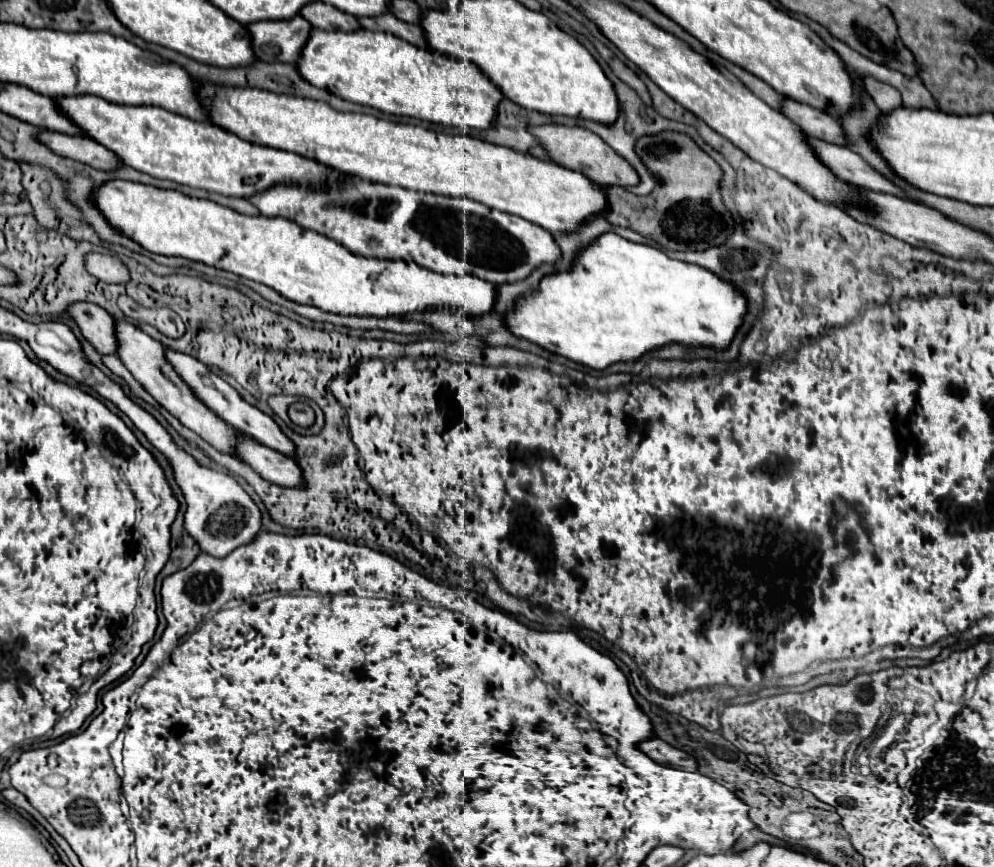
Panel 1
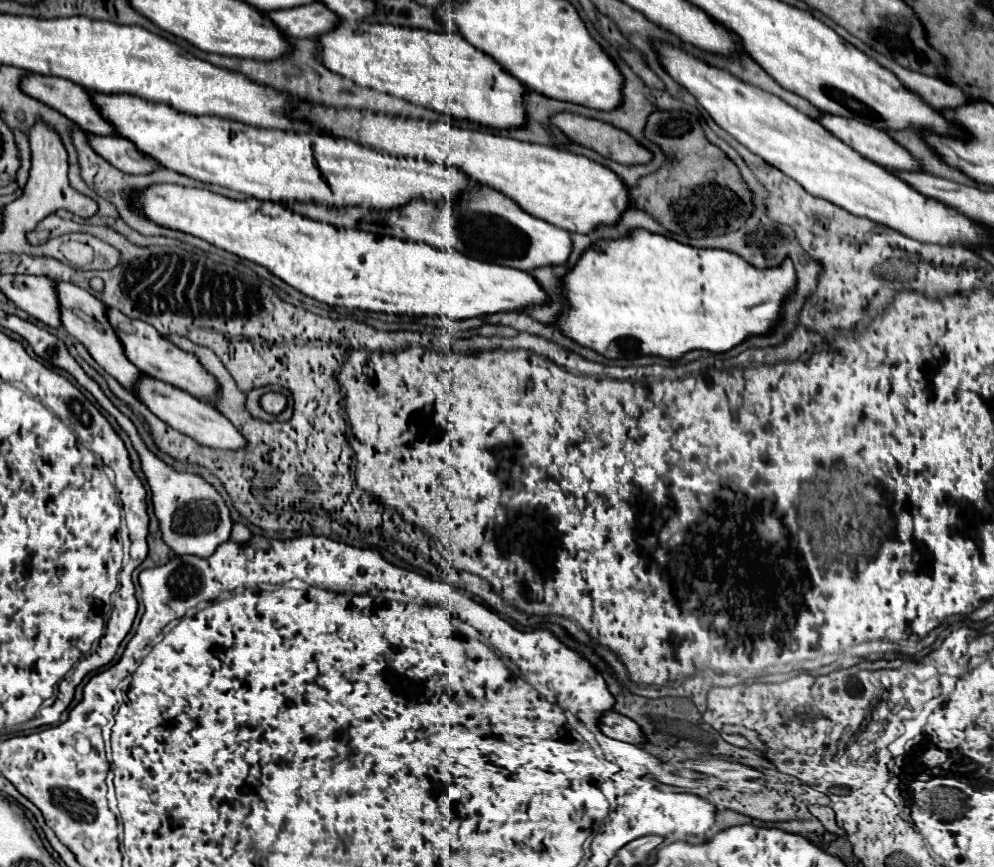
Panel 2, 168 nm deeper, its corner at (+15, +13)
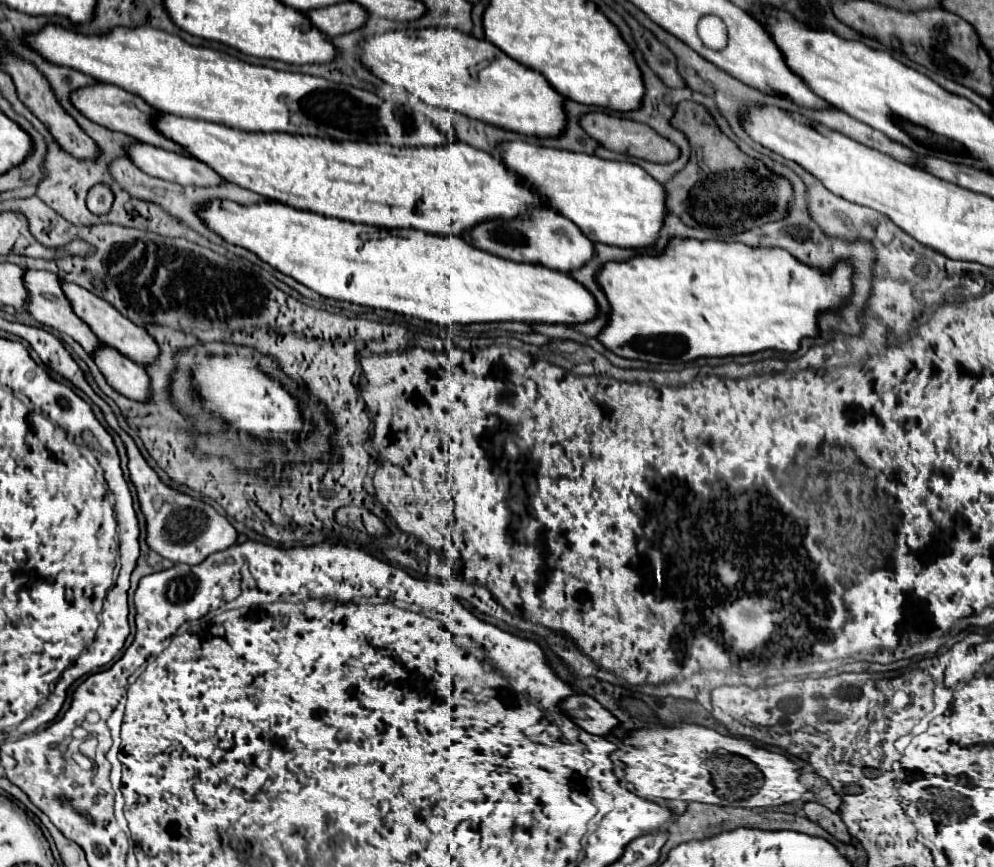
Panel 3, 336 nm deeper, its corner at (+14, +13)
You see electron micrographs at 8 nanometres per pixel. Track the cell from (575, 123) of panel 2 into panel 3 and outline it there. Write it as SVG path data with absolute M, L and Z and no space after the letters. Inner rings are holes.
M601 112L583 114L579 122L581 122L581 128L607 150L613 150L613 152L619 152L619 154L625 154L625 156L633 156L633 158L641 158L641 160L649 160L649 162L659 162L659 164L673 162L679 156L677 146L673 146L669 140L661 138L653 128L649 128L645 124L633 122L633 120L627 120L627 118L607 116L607 114L601 114Z

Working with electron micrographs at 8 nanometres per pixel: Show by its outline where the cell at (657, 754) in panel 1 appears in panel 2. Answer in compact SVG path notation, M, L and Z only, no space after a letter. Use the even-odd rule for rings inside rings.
M606 710L600 716L598 728L608 738L614 738L614 740L620 740L620 742L640 744L644 740L644 734L642 734L640 726L630 718L624 718L622 714L616 714L614 710Z

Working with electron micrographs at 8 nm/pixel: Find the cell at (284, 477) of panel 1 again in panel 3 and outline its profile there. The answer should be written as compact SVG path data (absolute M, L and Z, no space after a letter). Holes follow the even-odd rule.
M103 346L101 350L97 350L95 364L103 372L109 386L119 394L137 402L149 402L151 378L143 366L131 362L123 354L117 354L117 350L113 350L111 346Z

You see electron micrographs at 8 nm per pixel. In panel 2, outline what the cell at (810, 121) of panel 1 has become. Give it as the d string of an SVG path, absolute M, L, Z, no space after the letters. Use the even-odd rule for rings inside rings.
M832 114L818 118L818 122L822 126L828 126L828 130L838 138L844 138L844 142L852 146L856 152L864 154L872 162L880 162L880 166L886 166L894 172L922 170L920 164L914 160L914 156L884 130L878 130L854 118L840 118Z

